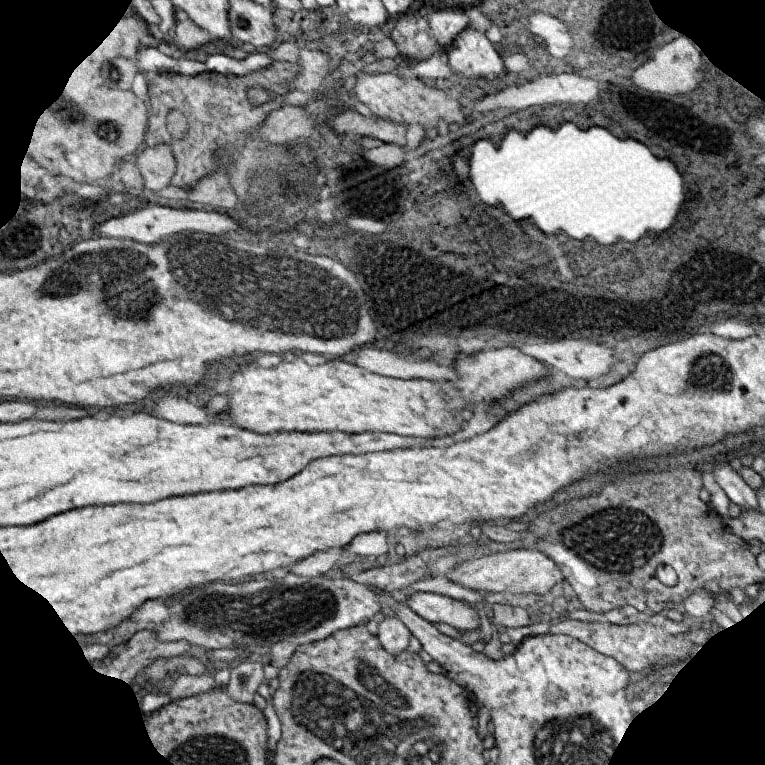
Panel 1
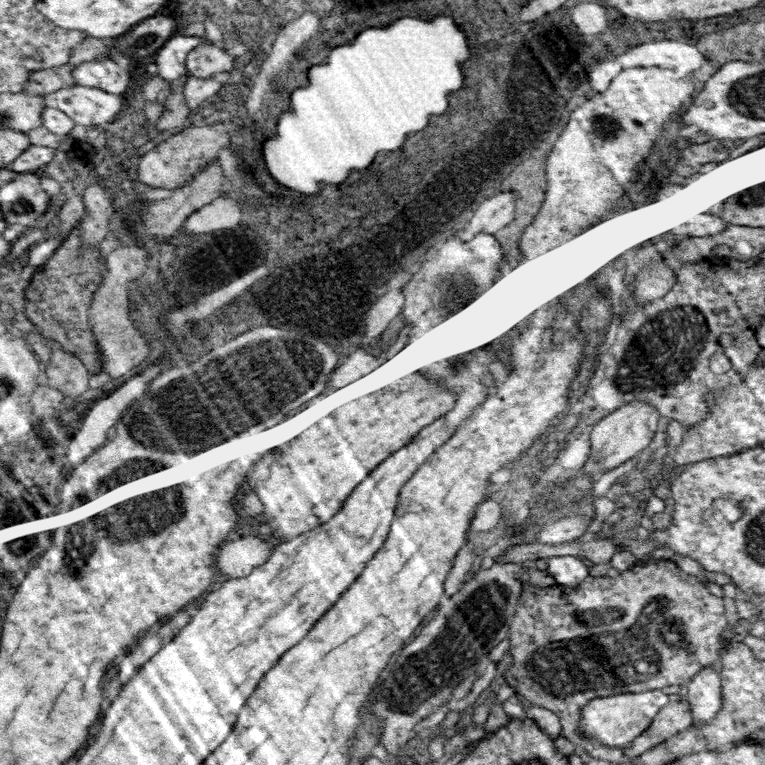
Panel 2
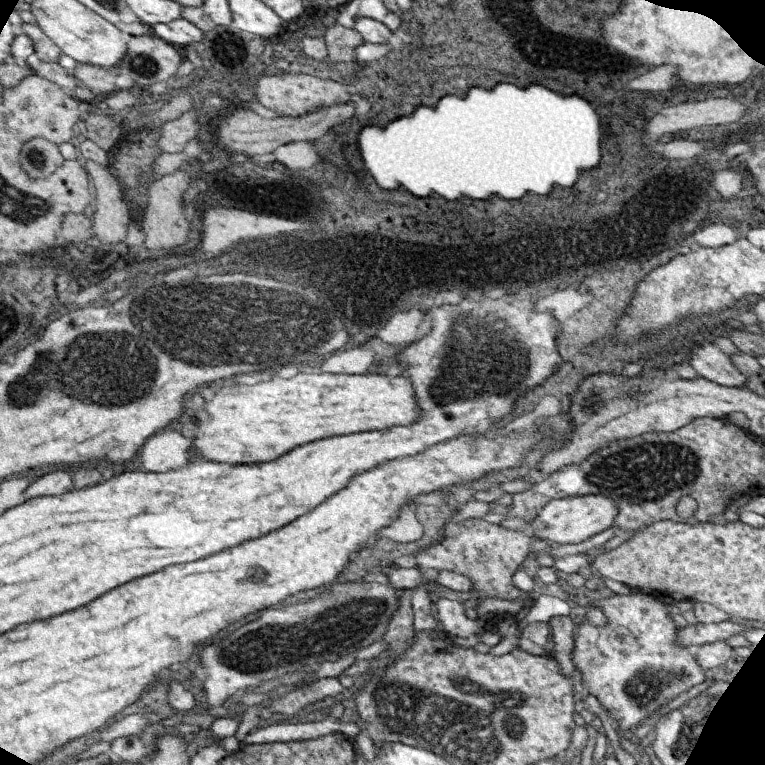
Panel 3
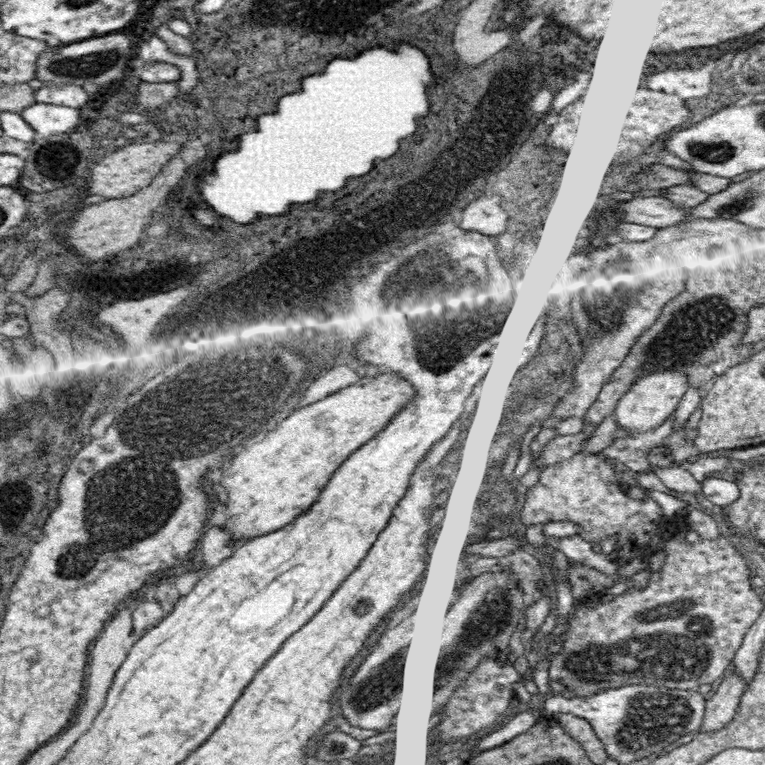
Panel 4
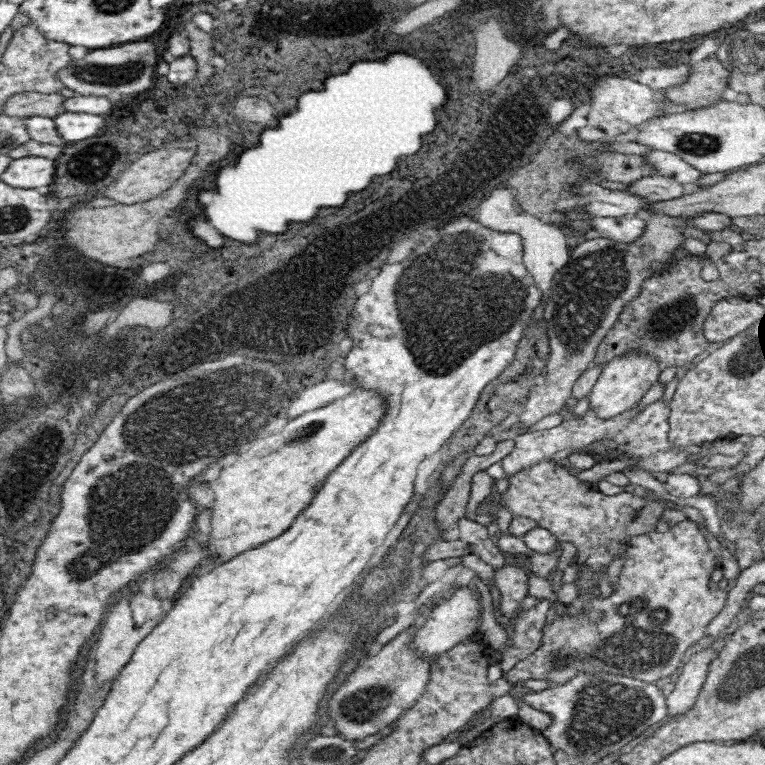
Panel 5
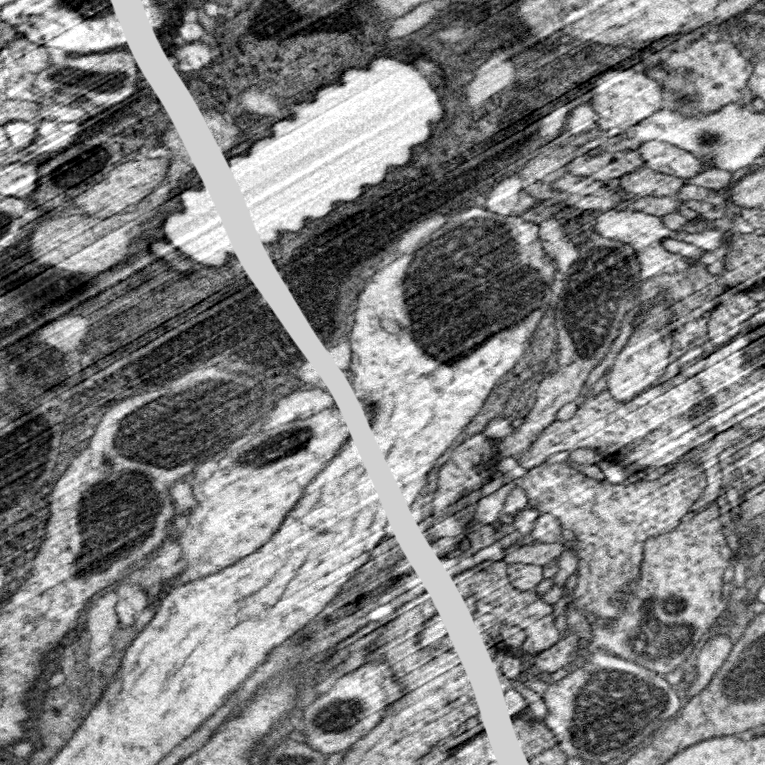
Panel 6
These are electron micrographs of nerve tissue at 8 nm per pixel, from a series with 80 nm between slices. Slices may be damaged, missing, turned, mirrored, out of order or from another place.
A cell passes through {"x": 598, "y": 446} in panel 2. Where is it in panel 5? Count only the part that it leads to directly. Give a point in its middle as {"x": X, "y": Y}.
{"x": 621, "y": 383}

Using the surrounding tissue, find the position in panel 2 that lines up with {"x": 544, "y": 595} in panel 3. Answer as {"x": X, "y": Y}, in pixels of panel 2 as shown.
{"x": 634, "y": 508}

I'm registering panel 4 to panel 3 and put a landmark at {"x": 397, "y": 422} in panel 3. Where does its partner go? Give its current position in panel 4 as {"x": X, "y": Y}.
{"x": 414, "y": 406}

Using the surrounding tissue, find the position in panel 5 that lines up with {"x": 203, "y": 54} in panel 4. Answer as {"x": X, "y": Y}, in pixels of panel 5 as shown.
{"x": 228, "y": 56}

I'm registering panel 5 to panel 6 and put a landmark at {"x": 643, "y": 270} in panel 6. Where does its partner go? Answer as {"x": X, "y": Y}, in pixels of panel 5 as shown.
{"x": 633, "y": 275}

